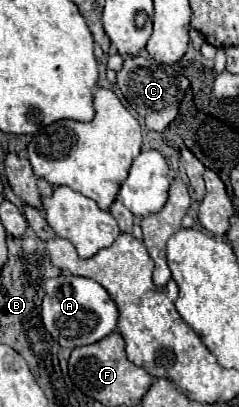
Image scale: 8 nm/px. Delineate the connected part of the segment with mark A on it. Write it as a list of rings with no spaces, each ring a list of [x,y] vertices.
[[[64,272],[58,278],[50,278],[44,282],[42,322],[60,346],[76,348],[94,344],[114,332],[118,324],[118,308],[96,280]]]

